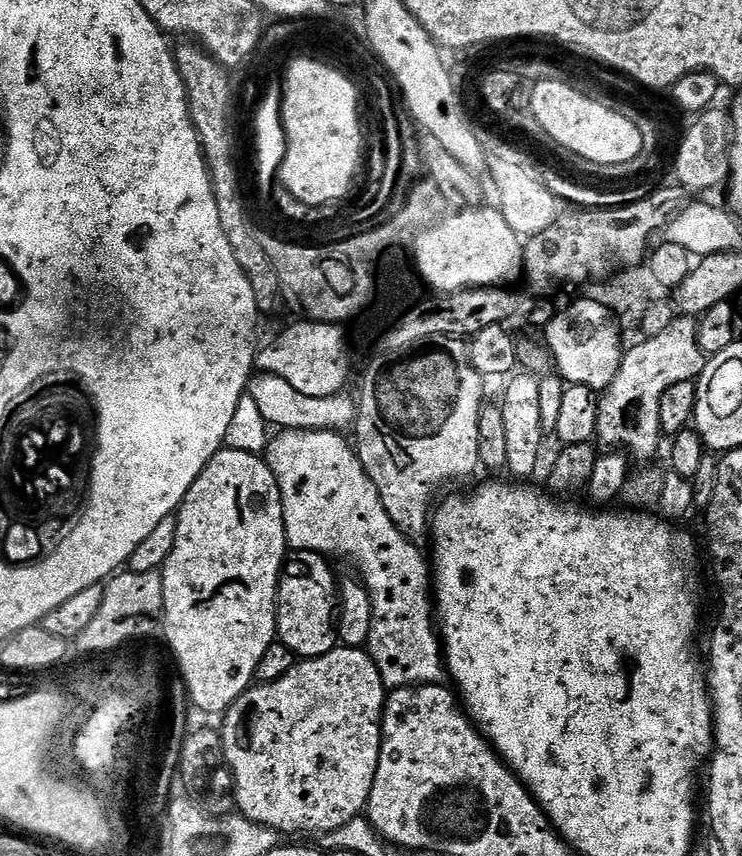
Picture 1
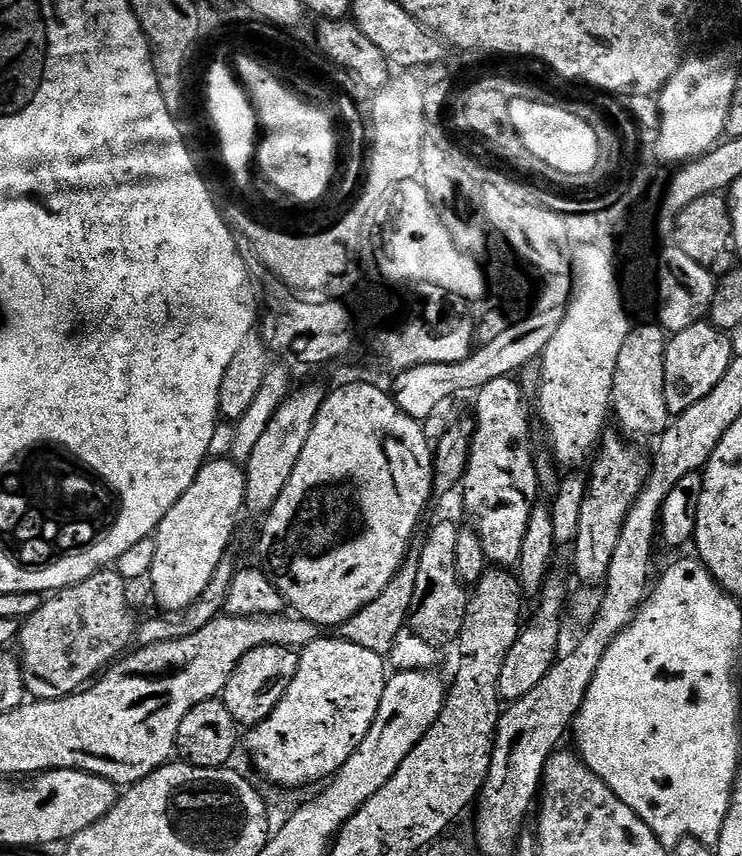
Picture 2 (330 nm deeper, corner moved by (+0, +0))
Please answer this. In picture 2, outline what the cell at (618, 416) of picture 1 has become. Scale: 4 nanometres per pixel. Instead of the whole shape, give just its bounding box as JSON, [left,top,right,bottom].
[574,439,650,586]

